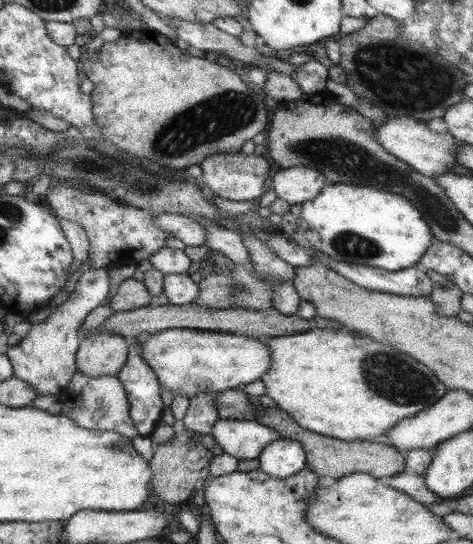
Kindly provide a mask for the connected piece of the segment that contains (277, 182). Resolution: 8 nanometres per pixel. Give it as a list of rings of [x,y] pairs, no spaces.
[[[297,165],[286,169],[277,169],[271,185],[277,198],[289,205],[301,204],[313,200],[325,186],[325,175],[321,171]]]

